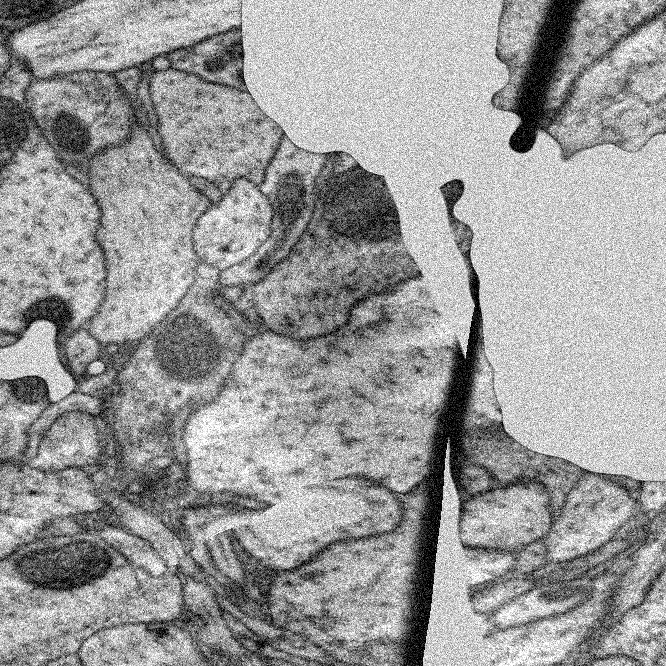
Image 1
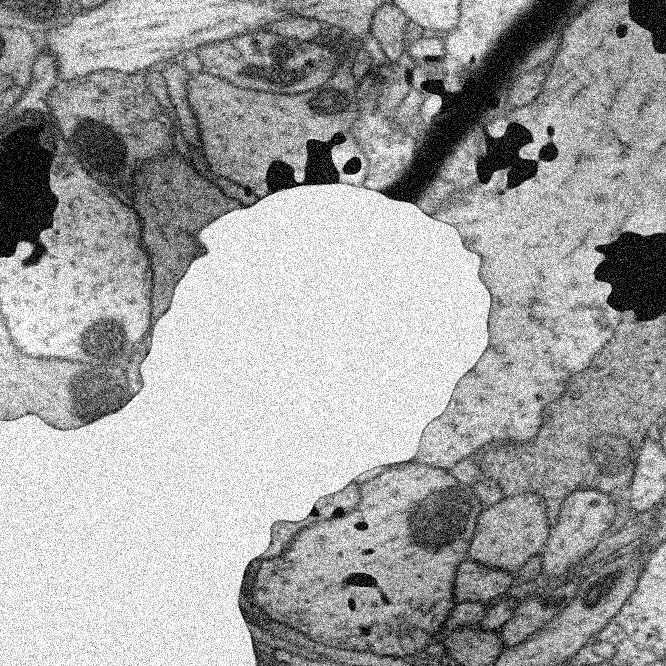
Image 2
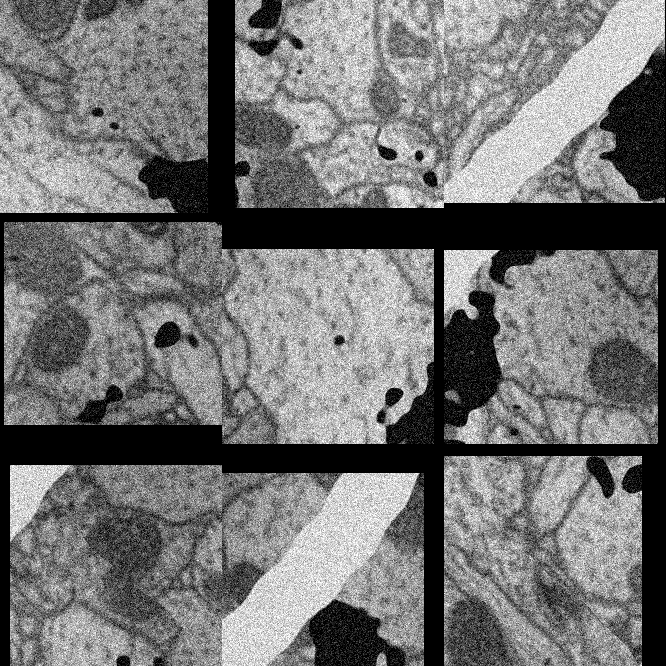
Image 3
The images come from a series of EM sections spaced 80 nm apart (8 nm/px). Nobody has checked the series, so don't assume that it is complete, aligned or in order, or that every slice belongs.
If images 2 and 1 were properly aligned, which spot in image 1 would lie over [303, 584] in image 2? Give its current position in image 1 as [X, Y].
[321, 597]

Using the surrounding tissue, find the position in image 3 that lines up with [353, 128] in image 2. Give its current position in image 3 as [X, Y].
[363, 123]

